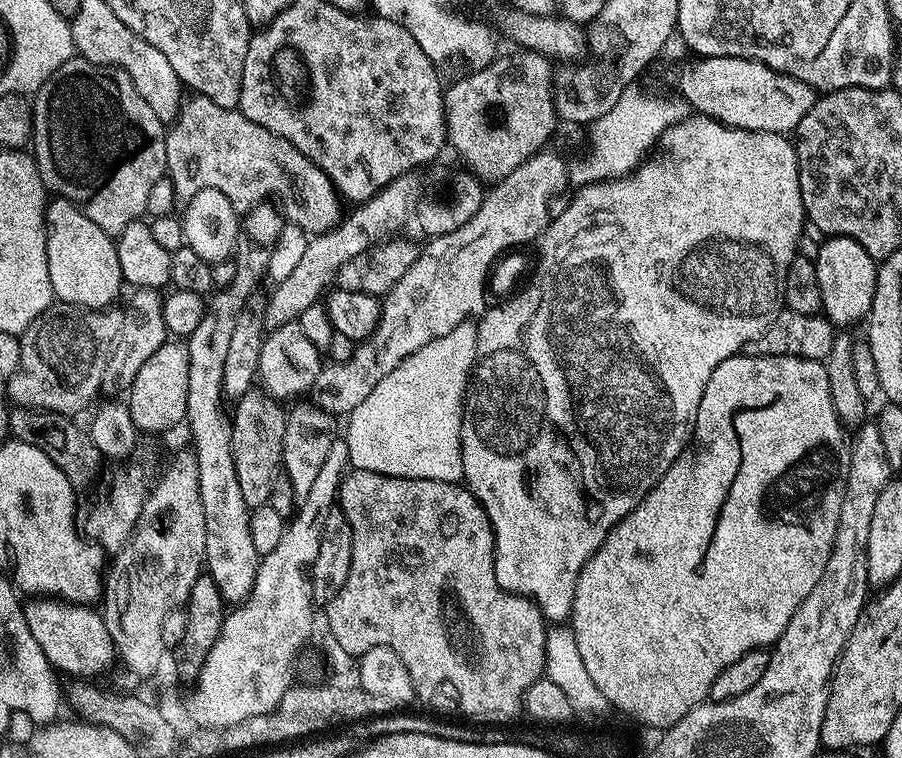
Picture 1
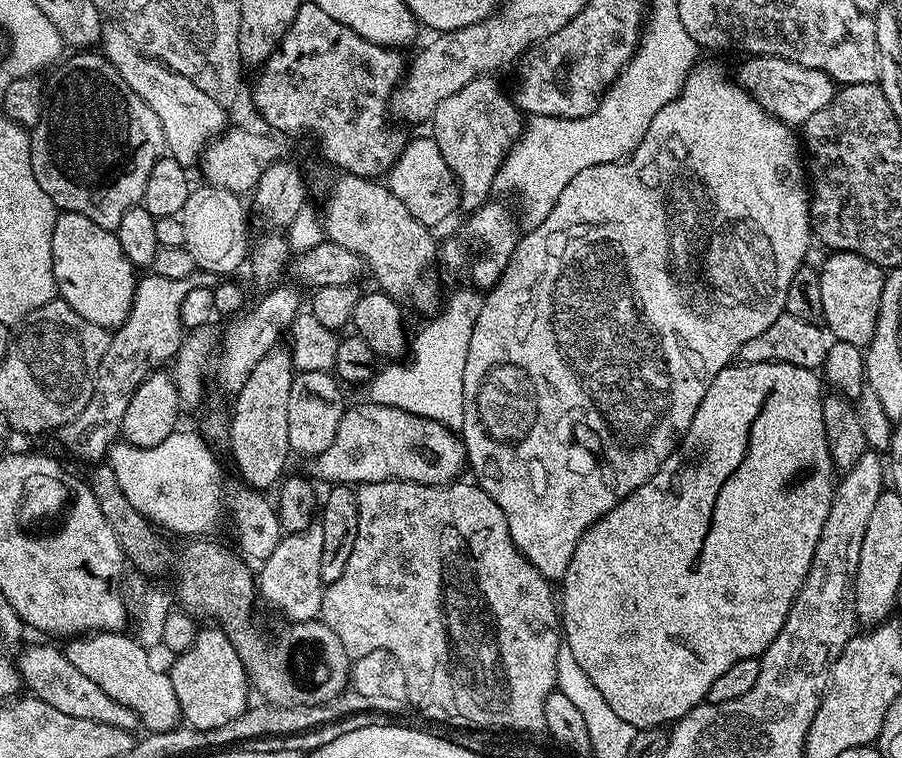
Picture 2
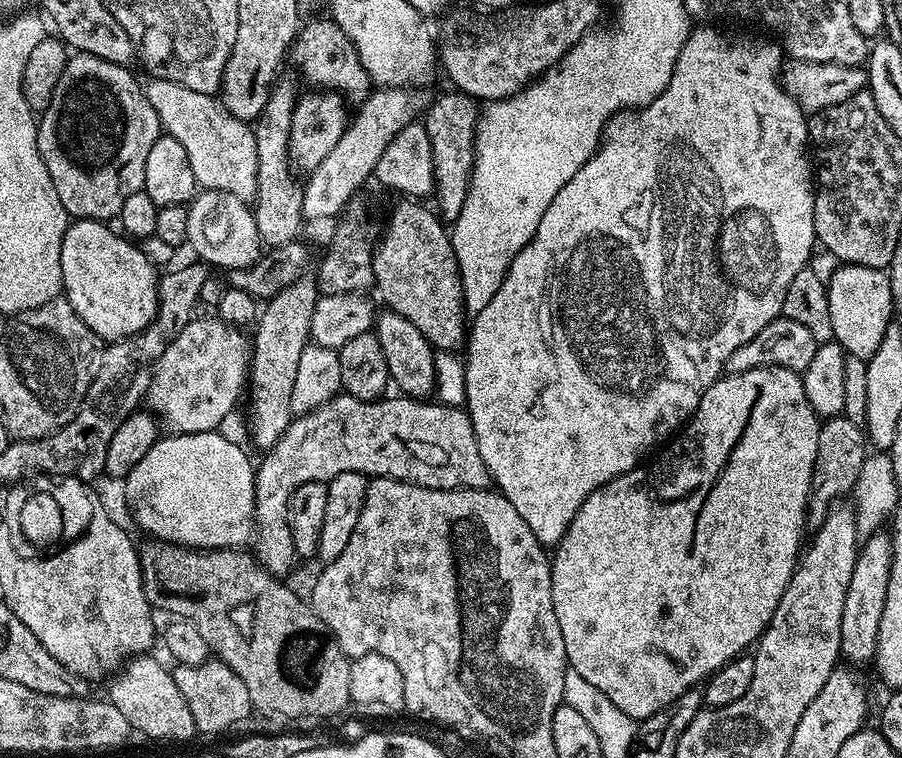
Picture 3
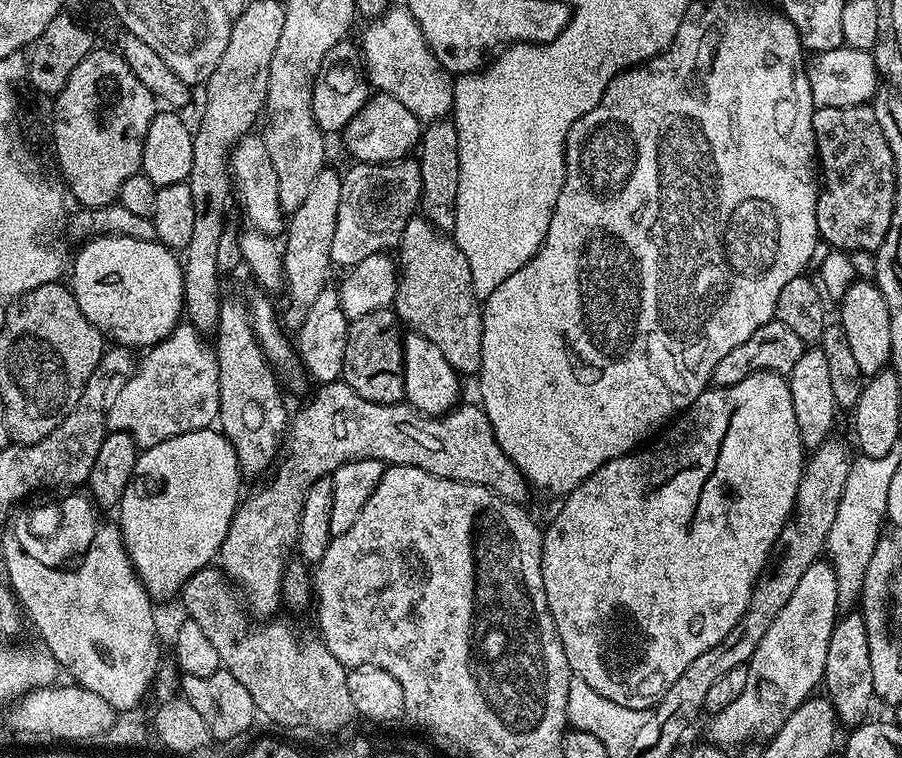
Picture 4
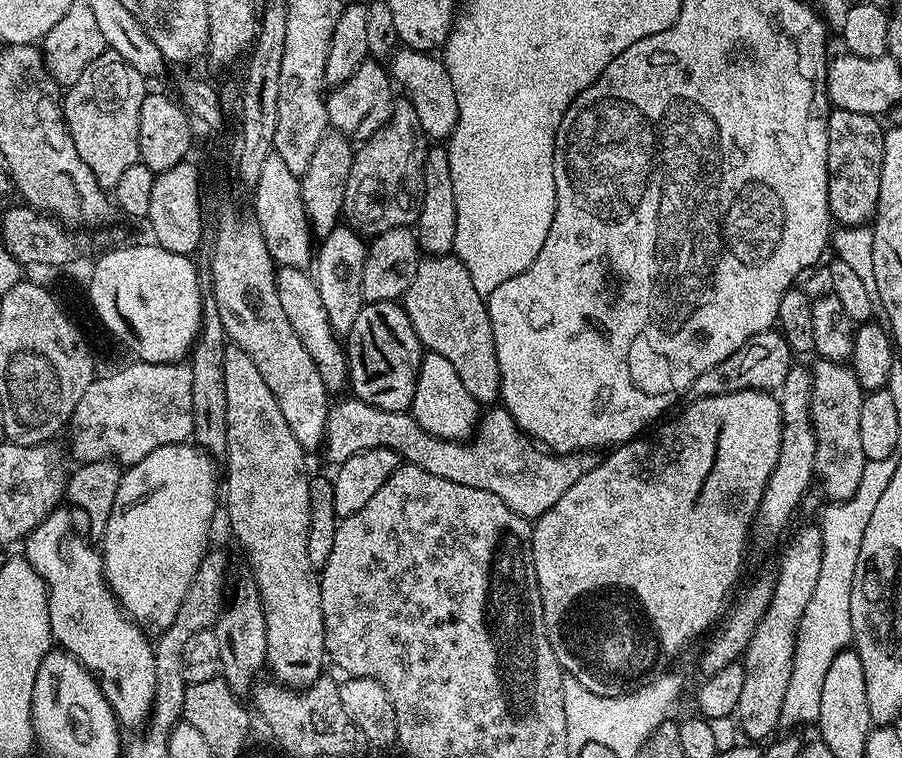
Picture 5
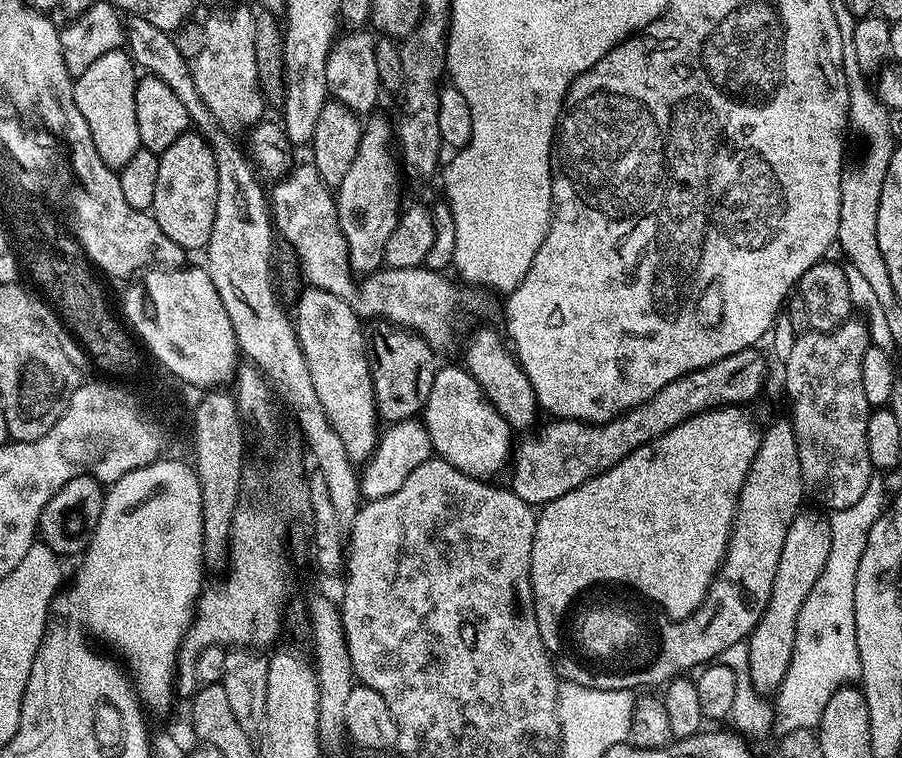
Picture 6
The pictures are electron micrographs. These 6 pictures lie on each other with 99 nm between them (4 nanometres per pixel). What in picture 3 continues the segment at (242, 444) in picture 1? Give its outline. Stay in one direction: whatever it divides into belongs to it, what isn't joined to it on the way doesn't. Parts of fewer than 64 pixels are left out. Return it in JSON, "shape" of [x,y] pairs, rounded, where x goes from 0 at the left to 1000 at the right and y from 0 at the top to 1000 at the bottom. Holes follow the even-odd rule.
{"shape":[[[341,368],[327,369],[295,397],[283,429],[284,445],[280,442],[277,449],[279,555],[275,565],[288,594],[303,591],[326,553],[322,520],[326,520],[326,497],[330,493],[335,462],[344,454],[344,425],[348,420],[348,404],[353,394],[351,371]]]}

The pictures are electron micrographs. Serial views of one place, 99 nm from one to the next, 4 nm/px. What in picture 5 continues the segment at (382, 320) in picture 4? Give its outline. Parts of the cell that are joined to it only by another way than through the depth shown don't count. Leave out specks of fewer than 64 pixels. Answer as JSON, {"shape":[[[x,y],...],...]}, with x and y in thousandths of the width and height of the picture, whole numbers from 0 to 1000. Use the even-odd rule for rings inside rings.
{"shape":[[[415,396],[405,400],[392,420],[392,430],[384,439],[384,468],[386,471],[385,505],[390,507],[389,521],[419,541],[452,544],[459,530],[459,515],[463,509],[463,488],[470,471],[463,441],[450,414],[447,400],[439,396]]]}

